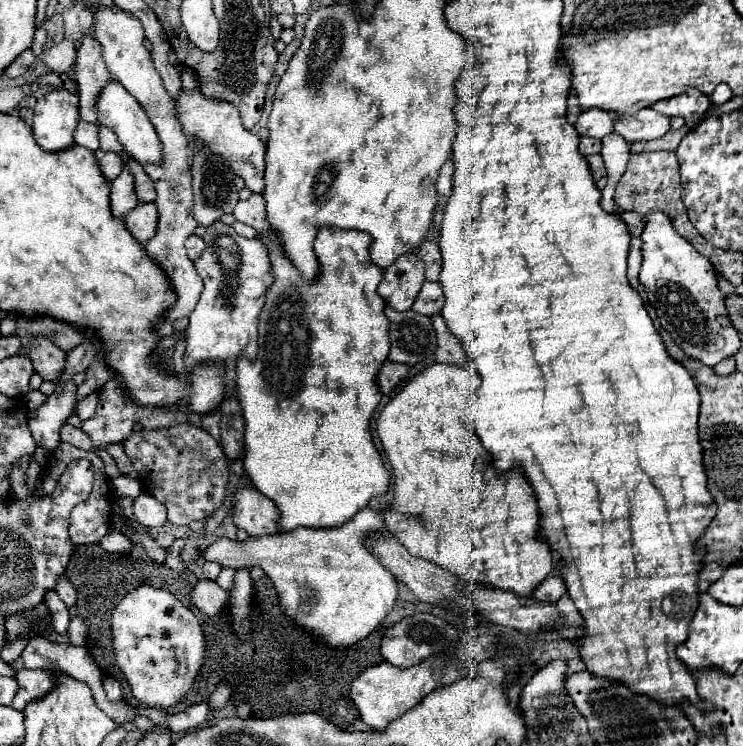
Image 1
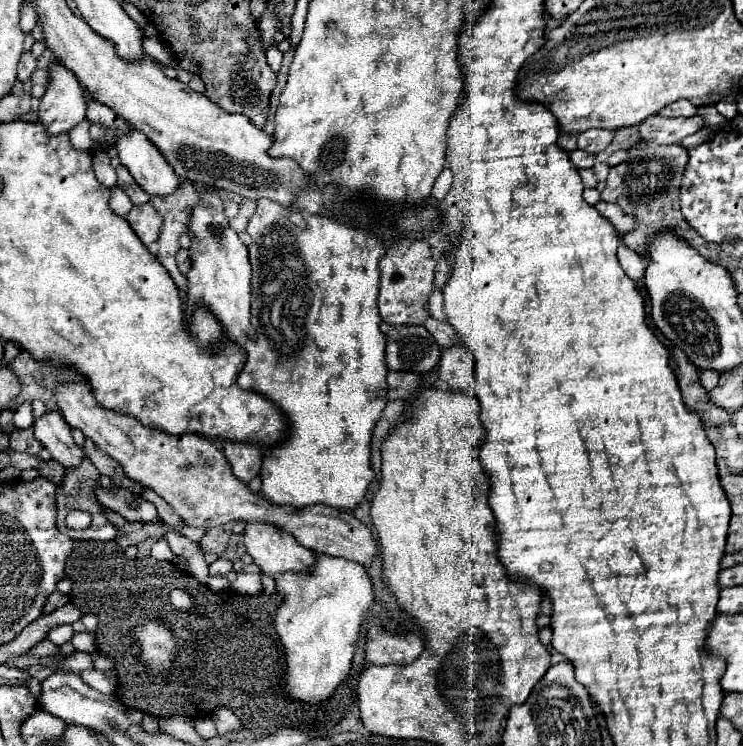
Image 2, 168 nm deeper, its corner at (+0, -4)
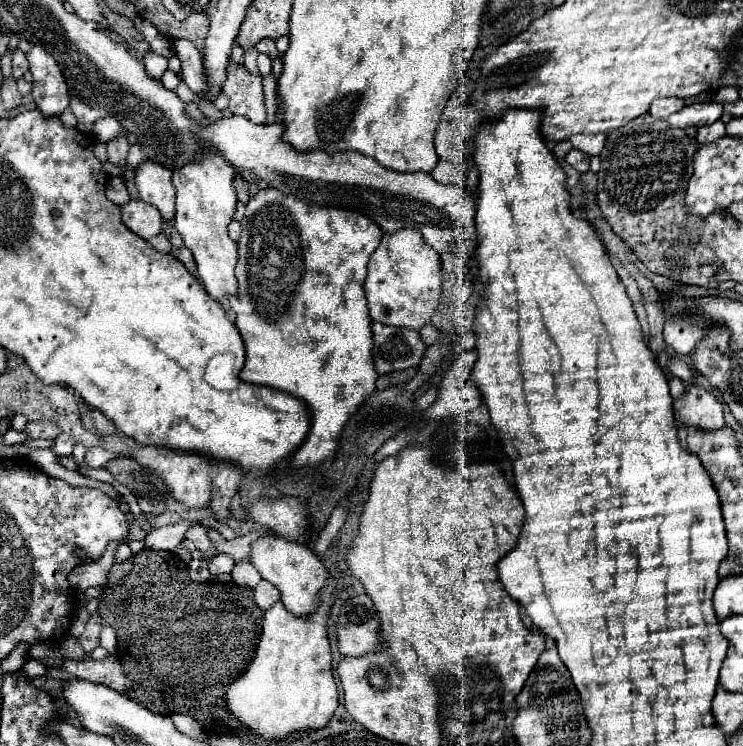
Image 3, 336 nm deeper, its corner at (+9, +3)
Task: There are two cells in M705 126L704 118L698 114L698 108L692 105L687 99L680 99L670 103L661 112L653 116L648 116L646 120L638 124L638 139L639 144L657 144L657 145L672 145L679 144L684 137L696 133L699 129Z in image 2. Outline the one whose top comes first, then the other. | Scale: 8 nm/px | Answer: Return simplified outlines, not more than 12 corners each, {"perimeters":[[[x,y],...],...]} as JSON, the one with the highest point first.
{"perimeters":[[[680,99],[661,109],[662,117],[693,117],[698,108]],[[648,116],[639,144],[679,144],[705,126],[693,117]]]}

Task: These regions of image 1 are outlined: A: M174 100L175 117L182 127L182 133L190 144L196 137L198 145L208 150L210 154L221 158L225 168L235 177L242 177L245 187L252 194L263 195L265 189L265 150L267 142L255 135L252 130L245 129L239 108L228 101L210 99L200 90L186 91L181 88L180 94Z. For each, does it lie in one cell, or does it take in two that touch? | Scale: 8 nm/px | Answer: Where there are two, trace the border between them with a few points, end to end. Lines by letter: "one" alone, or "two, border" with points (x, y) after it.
A: one

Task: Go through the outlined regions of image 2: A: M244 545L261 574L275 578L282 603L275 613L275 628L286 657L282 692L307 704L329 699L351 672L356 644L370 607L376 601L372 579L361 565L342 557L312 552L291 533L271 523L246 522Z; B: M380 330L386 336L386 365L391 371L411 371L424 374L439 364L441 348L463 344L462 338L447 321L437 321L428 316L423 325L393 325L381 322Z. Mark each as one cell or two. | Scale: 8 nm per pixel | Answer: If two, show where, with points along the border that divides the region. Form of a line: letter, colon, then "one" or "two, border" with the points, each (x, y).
A: two, border (315, 552), (312, 563), (305, 572), (284, 571), (274, 577)
B: two, border (422, 326), (430, 333), (440, 348)

